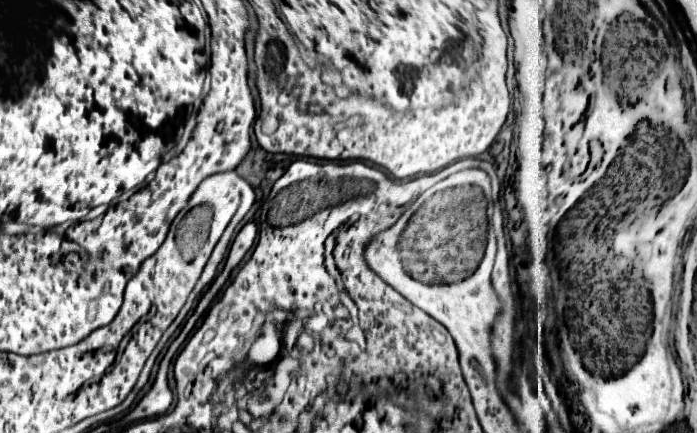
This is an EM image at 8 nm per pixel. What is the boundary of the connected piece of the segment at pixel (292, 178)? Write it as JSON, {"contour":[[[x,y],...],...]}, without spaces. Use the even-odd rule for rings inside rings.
{"contour":[[[306,159],[294,161],[285,171],[285,173],[274,183],[269,199],[273,199],[282,189],[293,183],[307,179],[307,176],[313,176],[320,169],[320,165]]]}

